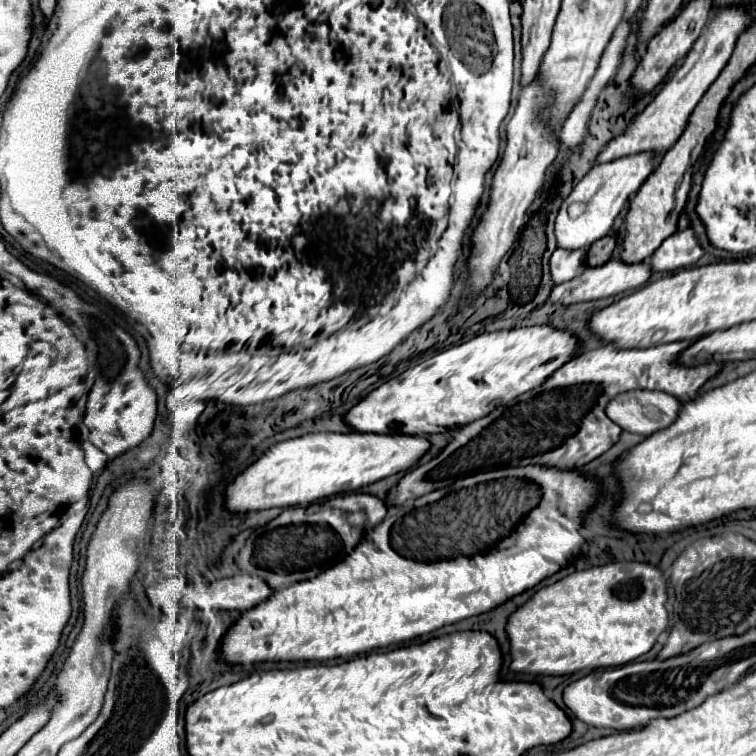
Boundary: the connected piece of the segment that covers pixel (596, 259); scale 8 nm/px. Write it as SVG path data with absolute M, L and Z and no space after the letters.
M605 236L601 240L597 240L597 244L593 244L589 250L587 250L587 266L599 266L599 264L605 264L613 252L617 248L617 242L615 238L611 236Z

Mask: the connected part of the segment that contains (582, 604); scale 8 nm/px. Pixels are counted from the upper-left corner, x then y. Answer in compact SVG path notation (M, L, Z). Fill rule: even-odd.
M611 562L573 572L563 580L537 590L505 624L511 652L509 670L533 676L567 676L581 670L623 666L639 658L653 648L657 636L669 624L665 588L667 584L657 566L643 562Z

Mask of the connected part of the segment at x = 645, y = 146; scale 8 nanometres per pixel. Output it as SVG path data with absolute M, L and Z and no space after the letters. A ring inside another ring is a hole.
M739 8L719 10L709 20L709 24L705 26L701 36L693 44L693 48L687 54L687 58L683 60L683 64L669 78L669 82L663 86L663 90L653 98L653 102L641 114L637 114L631 120L631 124L625 128L623 134L611 138L605 144L605 148L597 154L597 164L611 162L611 160L631 156L631 154L639 154L639 152L653 152L657 158L661 158L667 150L671 150L673 144L683 134L685 124L687 124L693 108L699 104L699 100L703 98L707 88L715 82L719 72L729 62L739 34L749 26L749 22L751 22L751 18L747 14L743 14Z

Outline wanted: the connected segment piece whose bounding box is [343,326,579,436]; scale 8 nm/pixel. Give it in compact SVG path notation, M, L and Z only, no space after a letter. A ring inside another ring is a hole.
M553 326L481 334L381 384L355 404L343 416L343 422L361 434L421 436L457 430L543 384L547 376L575 356L577 348L579 344L569 332Z

